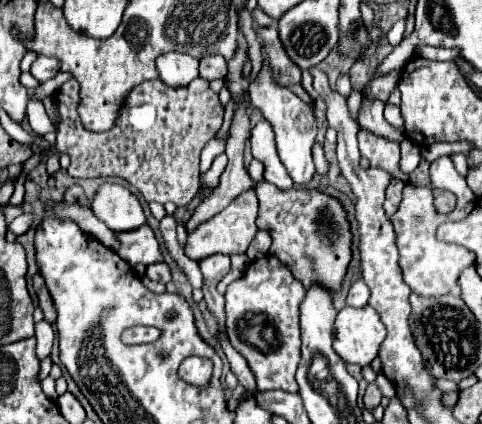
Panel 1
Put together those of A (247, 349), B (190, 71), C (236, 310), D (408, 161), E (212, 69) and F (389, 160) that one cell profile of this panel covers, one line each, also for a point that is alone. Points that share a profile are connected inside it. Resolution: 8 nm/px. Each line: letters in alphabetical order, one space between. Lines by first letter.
A C
B
D
E
F

